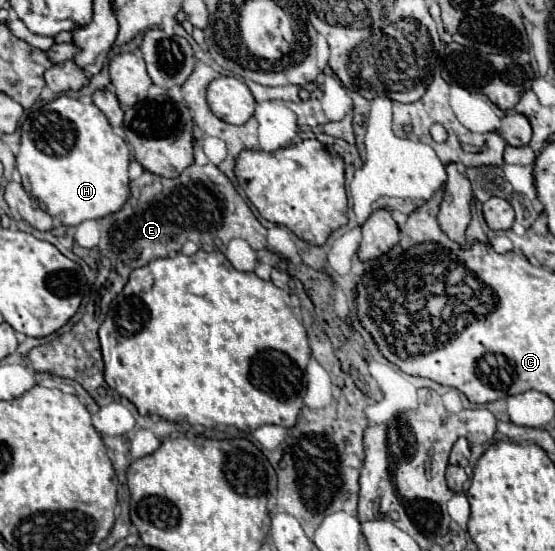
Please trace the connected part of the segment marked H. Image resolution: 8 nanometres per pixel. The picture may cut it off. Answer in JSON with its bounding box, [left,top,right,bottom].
[17,97,129,225]

